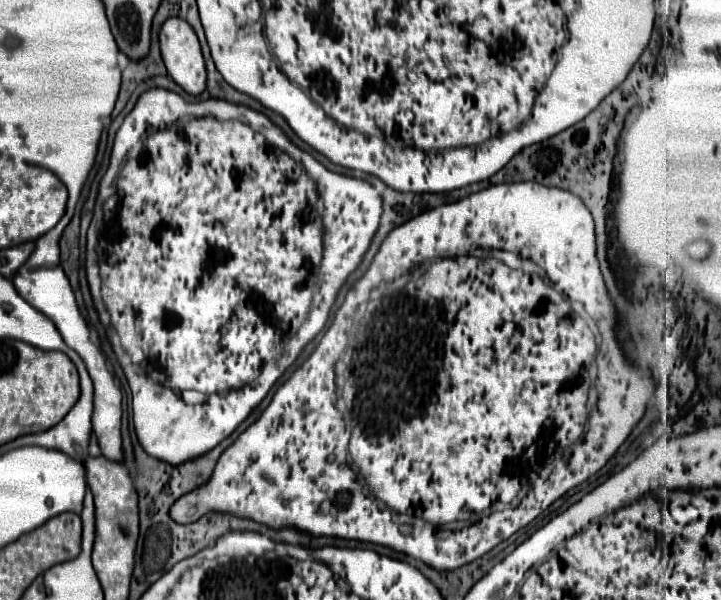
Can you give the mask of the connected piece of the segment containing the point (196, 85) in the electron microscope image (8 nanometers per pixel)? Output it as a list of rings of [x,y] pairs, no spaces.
[[[165,21],[159,31],[161,55],[169,77],[189,95],[197,97],[207,89],[207,71],[199,39],[187,21]]]

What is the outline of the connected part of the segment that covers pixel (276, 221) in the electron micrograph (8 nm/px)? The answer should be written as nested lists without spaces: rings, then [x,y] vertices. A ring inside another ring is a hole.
[[[151,89],[151,91],[147,91],[147,93],[143,93],[143,95],[141,95],[141,97],[139,97],[139,101],[137,101],[137,105],[135,105],[135,109],[133,109],[133,113],[131,113],[131,115],[129,115],[129,117],[127,117],[127,119],[125,119],[125,123],[131,123],[131,121],[135,121],[135,123],[139,123],[139,125],[141,125],[141,129],[119,129],[119,130],[118,130],[118,131],[117,131],[117,133],[116,133],[116,136],[115,136],[115,139],[114,139],[114,143],[113,143],[113,147],[112,147],[112,153],[111,153],[111,157],[110,157],[110,163],[109,163],[109,167],[108,167],[108,169],[107,169],[107,171],[106,171],[106,173],[105,173],[105,175],[104,175],[104,176],[103,176],[103,178],[102,178],[102,179],[101,179],[101,181],[100,181],[100,184],[99,184],[99,190],[98,190],[98,195],[97,195],[97,199],[102,199],[102,200],[103,200],[103,202],[105,202],[105,201],[106,201],[106,200],[107,200],[107,199],[108,199],[108,198],[109,198],[109,196],[110,196],[110,195],[111,195],[111,193],[112,193],[112,191],[113,191],[113,189],[112,189],[112,188],[113,188],[113,183],[114,183],[114,182],[115,182],[115,179],[116,179],[116,178],[117,178],[117,176],[118,176],[118,174],[119,174],[119,179],[117,179],[117,191],[115,191],[115,193],[113,193],[113,197],[111,197],[111,199],[109,199],[109,201],[107,201],[107,203],[105,203],[105,215],[107,215],[107,219],[105,219],[105,221],[107,221],[107,233],[105,233],[105,235],[103,235],[103,239],[101,239],[101,243],[99,243],[99,261],[103,261],[103,265],[101,265],[101,279],[103,279],[103,301],[105,301],[105,306],[104,306],[104,303],[103,303],[103,301],[102,301],[102,297],[101,297],[101,315],[99,315],[99,318],[100,318],[100,321],[101,321],[101,322],[102,322],[102,324],[103,324],[103,325],[104,325],[104,326],[105,326],[105,329],[106,329],[106,332],[107,332],[107,335],[109,335],[109,333],[110,333],[110,330],[111,330],[111,326],[110,326],[110,320],[109,320],[109,315],[111,315],[111,323],[113,323],[113,325],[115,325],[115,329],[117,329],[117,333],[119,333],[119,337],[121,337],[121,345],[123,345],[123,349],[125,349],[125,351],[127,351],[127,353],[129,353],[129,355],[131,355],[131,359],[133,359],[133,363],[137,363],[137,365],[141,365],[141,369],[143,369],[143,371],[145,371],[145,373],[147,373],[147,375],[149,375],[149,377],[147,377],[147,375],[146,375],[146,374],[145,374],[145,373],[139,373],[139,372],[137,372],[137,371],[133,371],[133,369],[131,369],[131,371],[125,371],[125,373],[127,373],[127,379],[129,379],[129,387],[131,387],[131,395],[133,395],[133,423],[135,423],[135,433],[137,433],[137,437],[139,437],[139,443],[141,443],[141,445],[143,445],[143,447],[145,447],[145,451],[147,451],[147,453],[151,453],[151,455],[153,455],[153,457],[159,457],[159,459],[163,459],[163,461],[171,461],[171,465],[179,465],[179,461],[187,461],[187,457],[199,457],[199,453],[207,453],[207,449],[213,449],[213,447],[215,447],[215,445],[217,445],[217,443],[219,443],[219,441],[223,441],[223,439],[225,439],[225,437],[227,437],[227,435],[231,435],[231,433],[233,433],[233,431],[235,431],[235,429],[237,429],[237,425],[239,425],[239,423],[243,423],[243,421],[245,421],[245,419],[247,419],[247,415],[249,415],[249,413],[251,413],[251,411],[253,411],[253,409],[255,409],[255,407],[257,407],[257,405],[259,405],[259,403],[261,403],[261,401],[263,401],[263,397],[265,397],[265,395],[267,395],[267,394],[268,394],[268,392],[269,392],[269,391],[270,391],[270,388],[272,388],[272,387],[273,387],[273,385],[274,385],[274,384],[275,384],[275,381],[277,381],[277,379],[279,379],[279,377],[281,377],[281,375],[283,375],[283,371],[285,371],[285,369],[287,369],[287,367],[289,367],[289,365],[291,365],[291,363],[293,363],[293,361],[295,361],[295,359],[297,359],[297,355],[299,355],[299,351],[301,351],[301,349],[303,349],[303,347],[305,347],[305,345],[307,345],[307,343],[309,343],[309,342],[311,342],[311,341],[312,341],[312,340],[313,340],[313,339],[314,339],[314,338],[315,338],[315,337],[316,337],[316,336],[317,336],[317,335],[318,335],[318,334],[319,334],[319,333],[320,333],[320,332],[321,332],[321,331],[322,331],[322,330],[323,330],[323,329],[324,329],[324,328],[325,328],[325,326],[326,326],[326,324],[327,324],[327,322],[328,322],[328,320],[329,320],[329,318],[330,318],[330,317],[329,317],[329,316],[330,316],[330,315],[331,315],[331,313],[332,313],[332,309],[333,309],[333,301],[335,301],[335,297],[337,297],[337,291],[339,291],[339,289],[341,289],[341,285],[343,285],[343,283],[345,283],[345,279],[347,279],[347,275],[349,275],[349,273],[353,273],[353,271],[355,271],[355,269],[357,269],[357,265],[359,265],[359,261],[361,261],[361,257],[363,257],[363,253],[365,253],[365,251],[367,251],[367,249],[369,249],[369,243],[371,243],[371,237],[373,237],[373,235],[375,235],[375,229],[377,229],[377,227],[379,227],[379,217],[381,217],[381,201],[379,201],[379,193],[375,193],[375,191],[373,191],[373,189],[371,189],[371,187],[369,187],[369,185],[367,185],[367,183],[365,183],[365,181],[361,181],[361,179],[355,179],[355,177],[345,177],[345,175],[339,175],[339,173],[331,173],[331,171],[327,171],[327,169],[325,169],[325,167],[323,167],[323,165],[321,165],[321,163],[319,163],[319,161],[315,161],[315,159],[313,159],[313,157],[311,157],[311,155],[309,155],[309,153],[305,153],[305,151],[301,151],[301,149],[297,149],[297,147],[295,147],[295,145],[293,145],[293,143],[289,143],[289,139],[287,139],[287,137],[285,137],[285,133],[283,133],[283,131],[281,131],[281,129],[279,129],[279,127],[275,127],[275,125],[273,125],[273,123],[271,123],[271,121],[269,121],[269,119],[267,119],[267,117],[265,117],[265,115],[263,115],[263,113],[257,113],[257,111],[253,111],[253,109],[249,109],[249,107],[243,107],[243,105],[233,105],[233,103],[229,103],[229,101],[221,101],[221,99],[209,99],[209,101],[199,101],[199,103],[189,103],[189,101],[185,101],[185,99],[181,99],[181,97],[179,97],[179,95],[175,95],[175,93],[171,93],[171,91],[165,91],[165,89]],[[175,121],[189,121],[189,123],[187,123],[187,125],[173,125],[173,127],[165,127],[165,129],[161,129],[161,127],[163,127],[163,125],[171,125],[171,123],[175,123]],[[146,137],[147,137],[147,147],[145,147],[145,151],[143,151],[143,155],[141,155],[141,157],[139,157],[139,159],[129,159],[129,161],[127,161],[127,165],[125,165],[125,167],[123,167],[123,171],[121,171],[121,173],[119,173],[119,171],[120,171],[120,167],[121,167],[121,165],[122,165],[122,164],[124,164],[124,162],[126,162],[126,159],[127,159],[127,155],[128,155],[128,151],[129,151],[129,150],[130,150],[130,149],[131,149],[131,148],[132,148],[132,143],[133,143],[133,142],[139,142],[139,141],[144,141],[144,140],[145,140],[145,138],[146,138]],[[319,263],[321,263],[321,266],[320,266],[320,269],[319,269],[319,270],[320,270],[320,275],[321,275],[321,278],[320,278],[320,281],[319,281],[319,289],[318,289],[318,292],[317,292],[317,293],[316,293],[316,294],[315,294],[315,295],[314,295],[314,297],[313,297],[313,302],[312,302],[312,303],[311,303],[311,273],[313,273],[313,269],[315,269],[315,267],[319,267]],[[165,385],[169,385],[169,387],[171,387],[171,389],[179,389],[179,391],[183,391],[183,389],[197,389],[197,391],[203,391],[203,393],[207,393],[207,395],[211,395],[211,393],[217,393],[217,394],[214,394],[214,395],[211,395],[211,396],[210,396],[210,397],[209,397],[209,398],[208,398],[208,400],[207,400],[207,402],[206,402],[206,403],[203,403],[203,404],[196,404],[196,405],[185,405],[185,403],[183,403],[183,399],[181,399],[181,397],[177,397],[177,395],[175,395],[175,393],[173,393],[173,391],[171,391],[171,389],[167,389],[167,387],[165,387]]]

